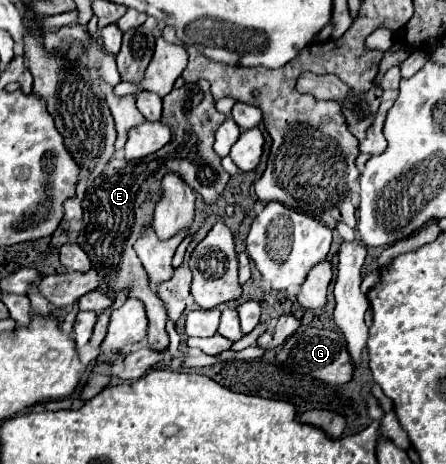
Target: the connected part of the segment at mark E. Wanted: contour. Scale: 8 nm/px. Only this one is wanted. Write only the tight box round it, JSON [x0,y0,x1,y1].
[78,79,230,351]

